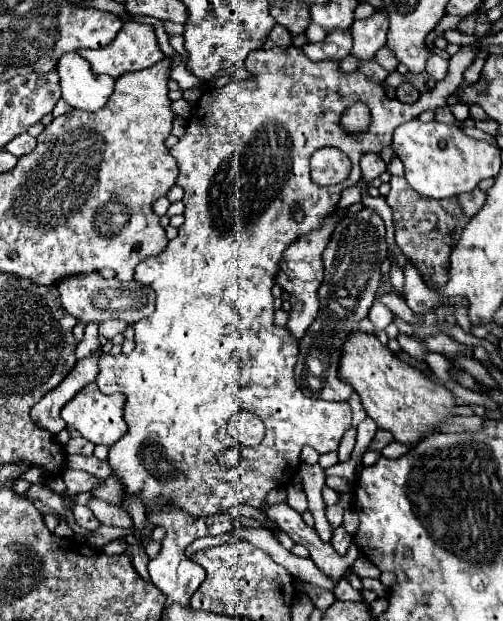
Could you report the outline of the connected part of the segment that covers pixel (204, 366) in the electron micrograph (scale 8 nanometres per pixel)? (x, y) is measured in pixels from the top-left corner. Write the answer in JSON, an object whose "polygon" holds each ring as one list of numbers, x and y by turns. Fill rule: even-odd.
{"polygon":[[467,44,467,46,461,46,461,50,449,58,449,70,447,70,447,76,437,82,437,86,425,94,419,96,419,100,415,104,403,104,399,102,397,98,387,98,381,84,375,84,370,81,364,74,357,74,357,72,345,73,339,70,339,62,337,60,321,60,321,62,313,62,309,60,305,54,303,54,303,48,297,48,297,46,287,46,287,48,271,48,271,50,255,50,247,56,245,64,247,64,247,72,249,72,249,78,245,80,239,80,239,82,231,82,231,84,225,84,221,88,209,88,203,92,199,104,197,104,197,110,185,130,185,134,179,138,179,142,169,150,171,156,175,158,177,166,179,166,179,178,177,178,177,184,185,190,185,196,183,196,183,204,185,204,185,222,183,226,179,228,179,234,177,238,173,238,167,248,159,254,159,256,153,256,153,258,147,258,143,262,139,262,137,270,135,270,135,280,141,282,141,284,147,284,151,286,155,292,157,292,157,308,155,312,145,318,145,320,139,320,135,324,135,348,131,354,117,354,117,356,111,356,111,354,101,354,99,358,99,374,97,374,97,380,95,384,99,386,99,390,103,394,111,394,111,392,121,392,125,394,127,402,125,402,125,422,127,422,127,428,129,432,117,440,111,450,109,450,109,464,113,468,113,472,119,474,121,482,125,484,125,498,123,502,135,494,135,492,141,492,143,496,143,504,147,508,157,508,165,502,173,502,175,506,187,510,191,516,199,518,199,516,211,516,211,514,219,514,223,512,225,508,231,508,235,504,247,504,247,506,253,506,253,508,261,508,265,496,269,490,273,488,281,488,281,486,287,486,291,482,291,476,297,472,299,468,299,454,301,454,301,448,305,444,313,446,319,454,325,454,325,452,333,452,339,448,339,442,345,434,347,428,351,428,351,408,347,402,325,402,325,400,319,400,319,398,309,398,305,396,297,386,295,386,295,380,293,380,293,366,297,362,297,354,299,354,299,344,293,340,293,336,285,330,285,328,279,328,273,324,273,296,271,296,271,288,273,288,273,278,279,270,279,262,281,262,281,256,283,256,283,250,295,242,303,232,311,232,315,228,321,226,323,218,333,212,337,208,337,202,339,202,339,196,341,196,341,190,349,188,349,186,355,186,359,180,361,180,361,168,359,168,359,160,363,154,367,151,381,152,383,148,387,148,391,144,391,134,393,130,407,122,407,120,415,120,421,112,425,110,437,110,441,106,447,104,447,98,457,90,457,86,463,82,463,72,473,64,477,52,479,52,481,44],[353,102,363,102,369,106,371,116,371,126,369,130,363,134,363,136,347,136,341,126,339,126,339,120,341,120,341,112,353,104],[325,146,333,146,333,148,339,148,341,152,349,152,349,160,353,164,351,168,351,174,347,176,347,180,343,180,341,184,337,186,317,186,311,176,309,176,309,158,315,150,319,148,325,148],[299,208,305,218,303,222,295,222,293,218,293,210],[237,410,249,410,249,412,255,412,263,424,265,424,265,440,255,446,255,448,247,448,243,446,241,448,241,464,233,470,225,470,217,464,215,460,215,454,223,448,229,448,233,446,233,438,231,434,227,432,227,424,229,424,229,418,237,412]]}

